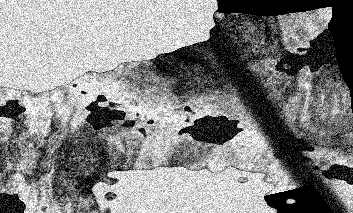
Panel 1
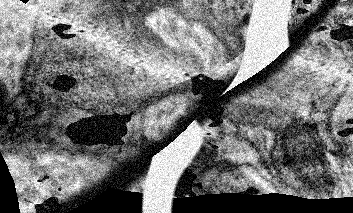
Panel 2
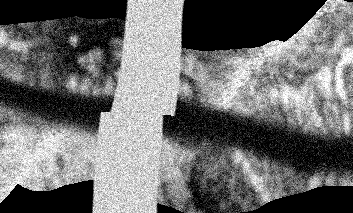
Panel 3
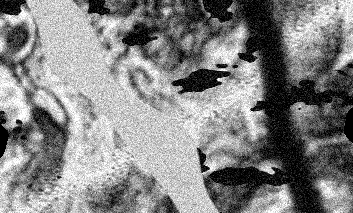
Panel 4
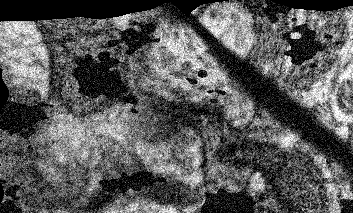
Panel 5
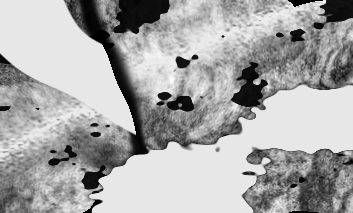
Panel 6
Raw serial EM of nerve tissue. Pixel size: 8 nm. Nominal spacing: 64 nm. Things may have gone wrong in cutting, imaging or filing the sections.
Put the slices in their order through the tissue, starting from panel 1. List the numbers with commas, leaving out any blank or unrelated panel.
1, 2, 3, 4, 5, 6

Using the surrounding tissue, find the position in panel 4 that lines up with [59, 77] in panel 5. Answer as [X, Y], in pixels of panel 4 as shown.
[331, 47]

